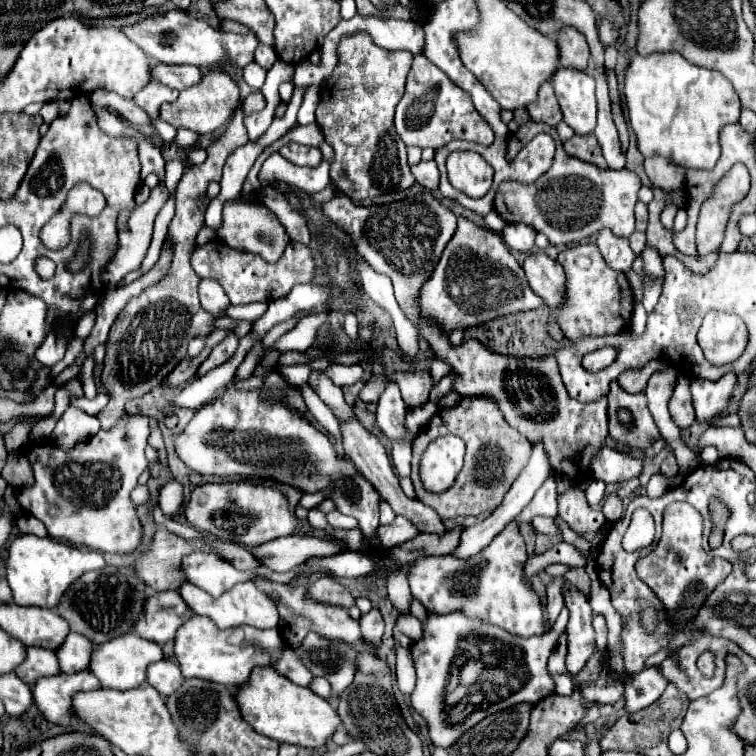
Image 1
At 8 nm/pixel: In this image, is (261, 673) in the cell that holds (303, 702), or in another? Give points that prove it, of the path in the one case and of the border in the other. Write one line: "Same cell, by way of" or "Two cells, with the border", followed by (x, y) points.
Same cell, by way of (300, 705)

